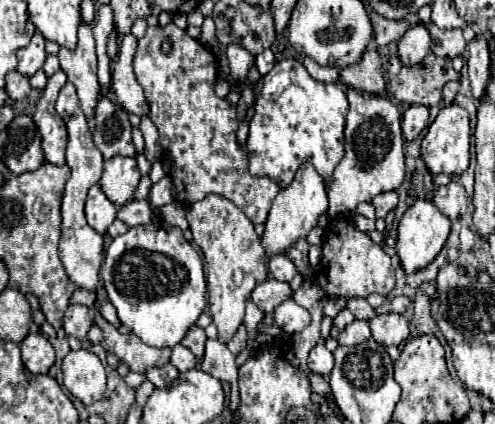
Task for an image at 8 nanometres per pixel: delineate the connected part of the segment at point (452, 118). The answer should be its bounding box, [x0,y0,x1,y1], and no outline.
[421,103,471,173]

